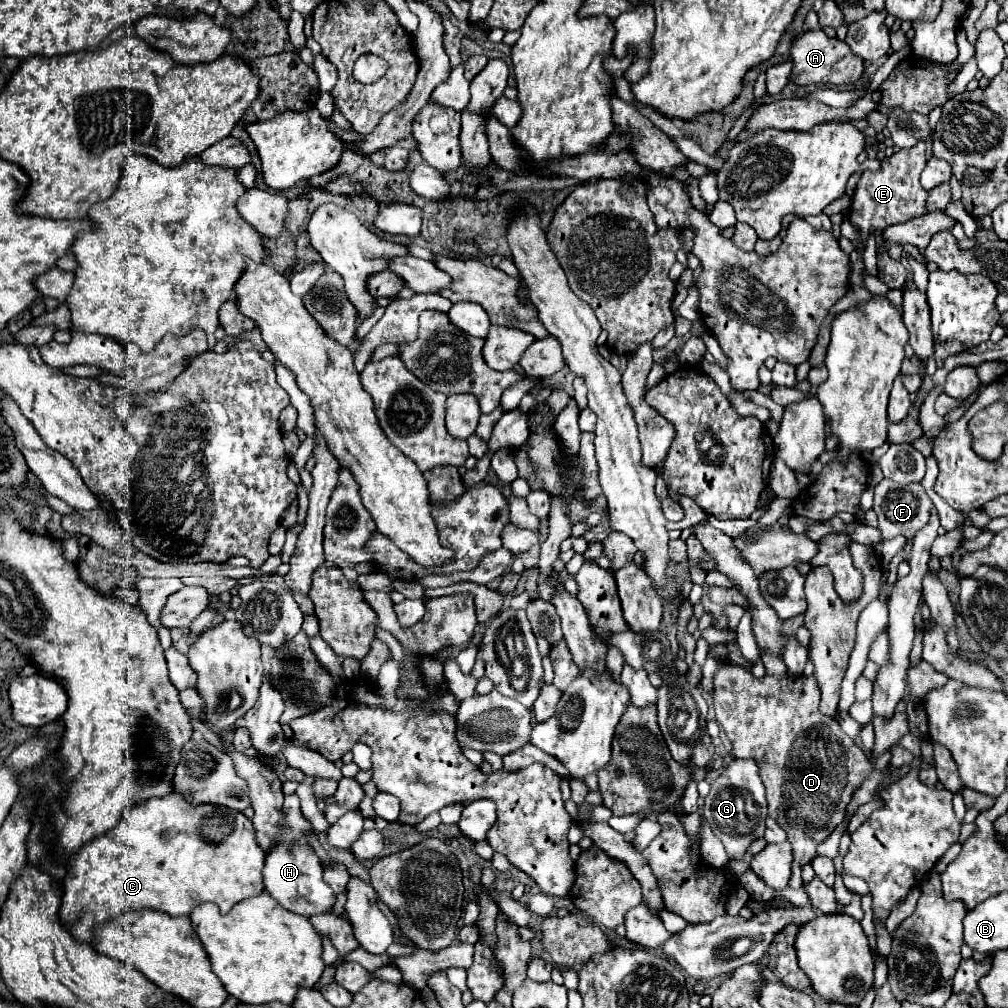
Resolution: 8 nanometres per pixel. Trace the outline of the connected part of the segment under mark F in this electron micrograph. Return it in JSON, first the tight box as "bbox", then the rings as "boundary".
{"bbox":[873,480,933,540],"boundary":[[[881,480],[875,486],[875,502],[873,510],[879,518],[879,530],[885,540],[891,540],[895,536],[905,536],[913,538],[925,524],[927,524],[927,514],[933,508],[933,502],[929,500],[927,492],[923,490],[921,484],[911,484],[911,486],[895,486],[891,480]]]}

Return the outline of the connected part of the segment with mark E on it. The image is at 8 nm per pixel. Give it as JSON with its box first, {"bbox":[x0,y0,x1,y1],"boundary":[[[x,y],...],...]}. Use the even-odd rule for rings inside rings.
{"bbox":[849,142,927,240],"boundary":[[[919,142],[913,148],[899,150],[891,158],[885,158],[877,172],[865,170],[861,174],[855,194],[853,194],[849,220],[861,228],[863,240],[867,240],[871,232],[879,232],[891,224],[907,222],[927,212],[925,210],[927,192],[923,192],[919,184],[919,174],[923,172],[925,162],[927,162],[927,148],[925,148],[925,142]]]}

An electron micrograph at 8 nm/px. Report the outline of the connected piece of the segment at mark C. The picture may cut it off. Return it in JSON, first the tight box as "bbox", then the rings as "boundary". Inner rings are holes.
{"bbox":[59,792,265,944],"boundary":[[[177,792],[163,798],[149,798],[127,808],[115,828],[83,844],[79,854],[71,858],[63,884],[65,892],[59,916],[79,942],[91,944],[91,928],[95,924],[111,920],[127,910],[153,908],[171,916],[185,916],[203,902],[213,902],[219,906],[219,910],[231,910],[231,906],[237,902],[263,892],[263,862],[265,854],[259,850],[259,844],[255,842],[255,830],[251,830],[251,820],[243,812],[211,804],[191,806]]]}

